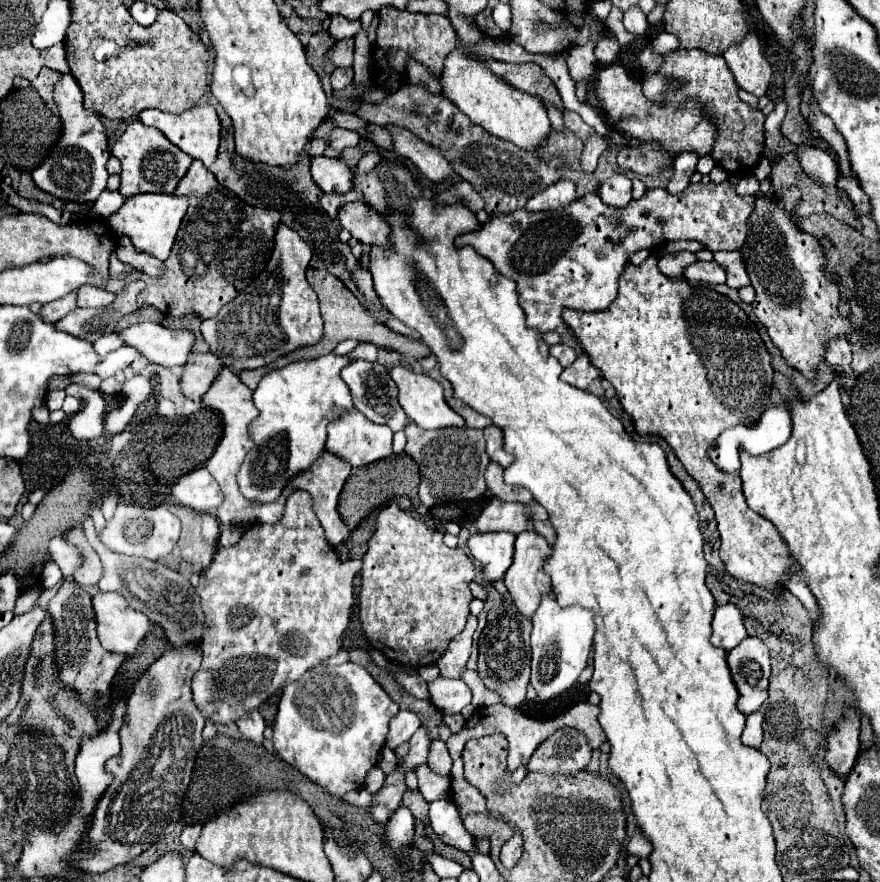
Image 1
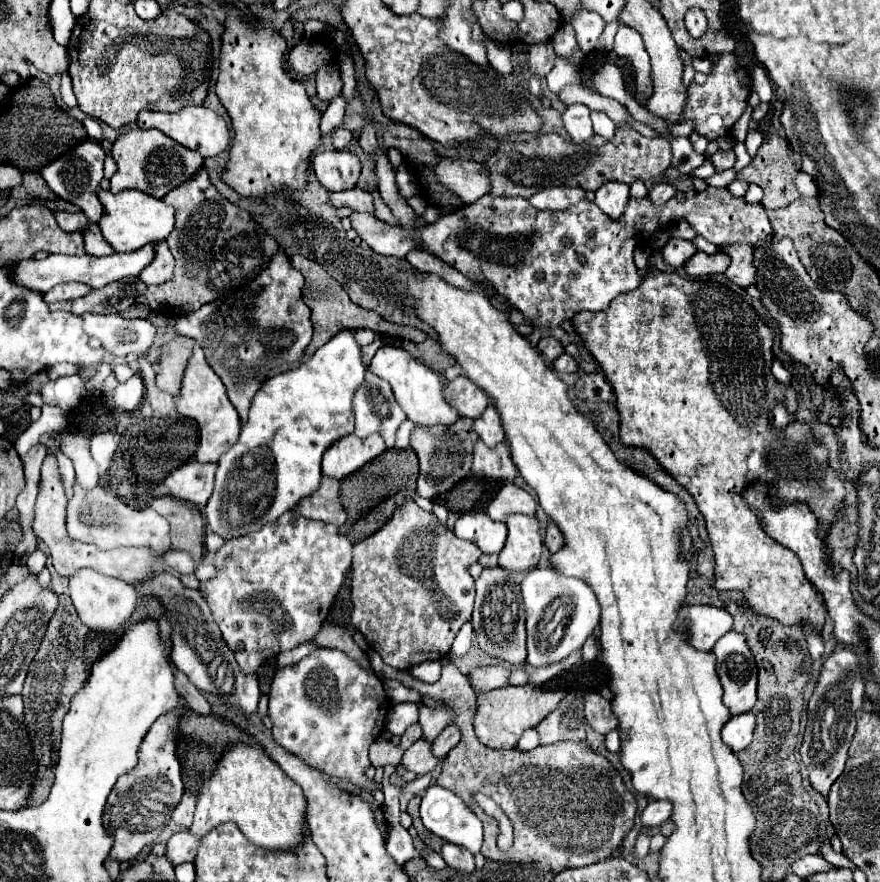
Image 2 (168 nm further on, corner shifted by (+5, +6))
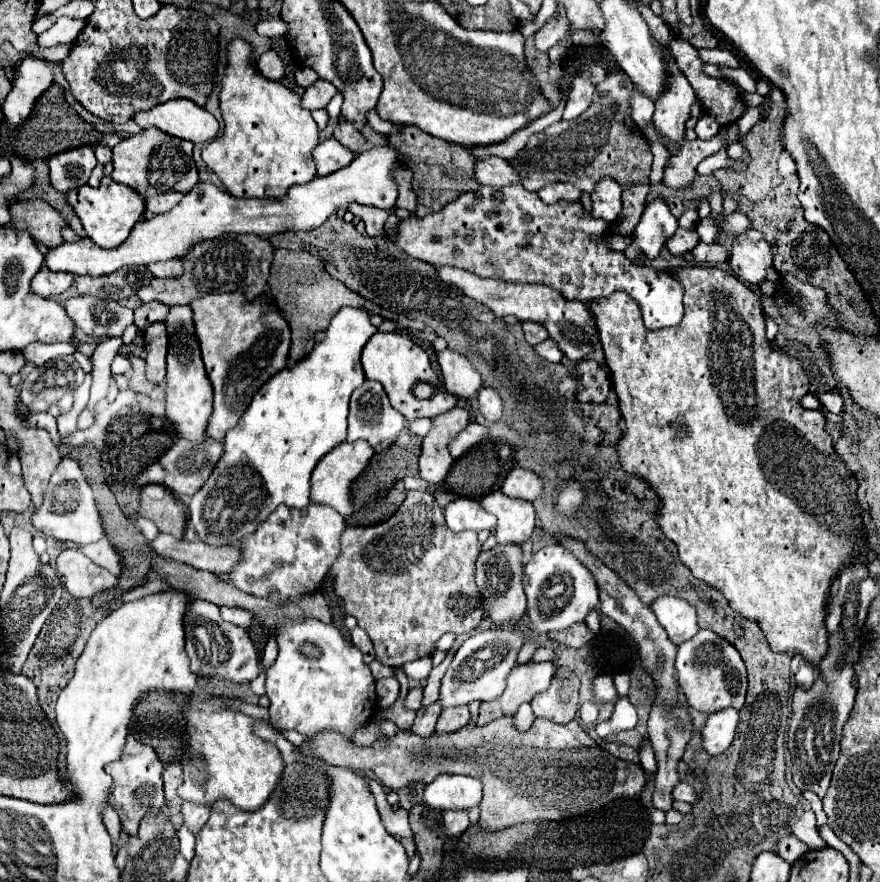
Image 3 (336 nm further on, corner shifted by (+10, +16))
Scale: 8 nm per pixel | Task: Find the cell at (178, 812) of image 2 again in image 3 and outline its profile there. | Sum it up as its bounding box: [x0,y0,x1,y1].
[162,762,182,802]

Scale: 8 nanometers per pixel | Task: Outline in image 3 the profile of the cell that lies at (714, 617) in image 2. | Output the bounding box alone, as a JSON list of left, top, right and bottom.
[650,596,698,646]

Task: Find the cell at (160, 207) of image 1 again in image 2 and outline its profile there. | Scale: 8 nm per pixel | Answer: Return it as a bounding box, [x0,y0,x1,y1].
[99,190,175,252]

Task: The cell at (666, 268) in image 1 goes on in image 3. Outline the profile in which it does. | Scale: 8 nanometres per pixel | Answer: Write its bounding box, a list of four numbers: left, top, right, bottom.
[666,228,700,256]

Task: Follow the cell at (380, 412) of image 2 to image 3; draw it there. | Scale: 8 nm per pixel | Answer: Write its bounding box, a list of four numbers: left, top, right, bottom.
[348,380,404,452]

